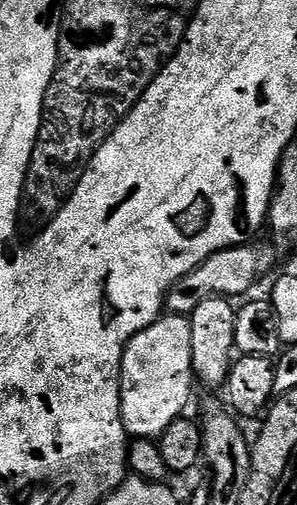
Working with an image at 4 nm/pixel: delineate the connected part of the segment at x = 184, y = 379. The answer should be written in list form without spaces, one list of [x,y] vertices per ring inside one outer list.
[[[185,315],[162,316],[147,329],[135,334],[127,343],[120,361],[120,419],[133,439],[159,439],[160,434],[166,432],[166,428],[170,428],[172,421],[187,411],[184,409],[192,398],[192,386],[194,387],[192,352],[189,317]]]

